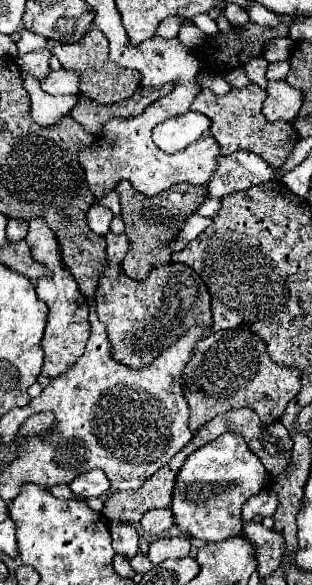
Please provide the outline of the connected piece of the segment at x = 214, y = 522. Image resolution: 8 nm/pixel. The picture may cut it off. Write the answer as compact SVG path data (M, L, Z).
M222 434L200 450L192 452L176 478L172 512L174 522L184 536L204 542L216 542L242 532L242 504L266 488L270 476L238 434Z

